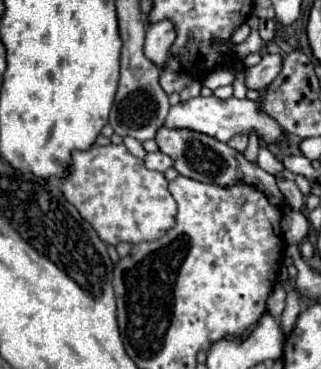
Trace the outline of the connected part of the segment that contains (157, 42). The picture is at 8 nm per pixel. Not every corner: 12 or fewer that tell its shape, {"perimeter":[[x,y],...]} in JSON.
{"perimeter":[[169,20],[147,28],[143,52],[165,68],[175,30]]}

